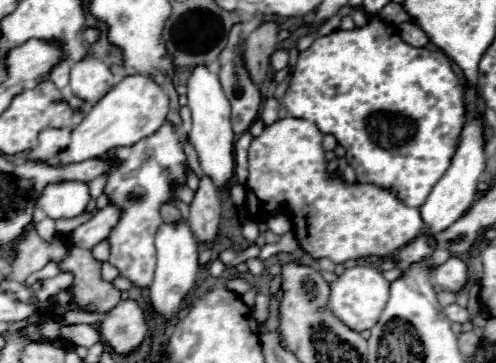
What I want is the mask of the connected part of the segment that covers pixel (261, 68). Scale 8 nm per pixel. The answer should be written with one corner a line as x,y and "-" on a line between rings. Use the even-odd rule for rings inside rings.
266,21
246,39
244,59
256,83
262,83
270,71
270,55
278,49
278,31
280,25
276,21

